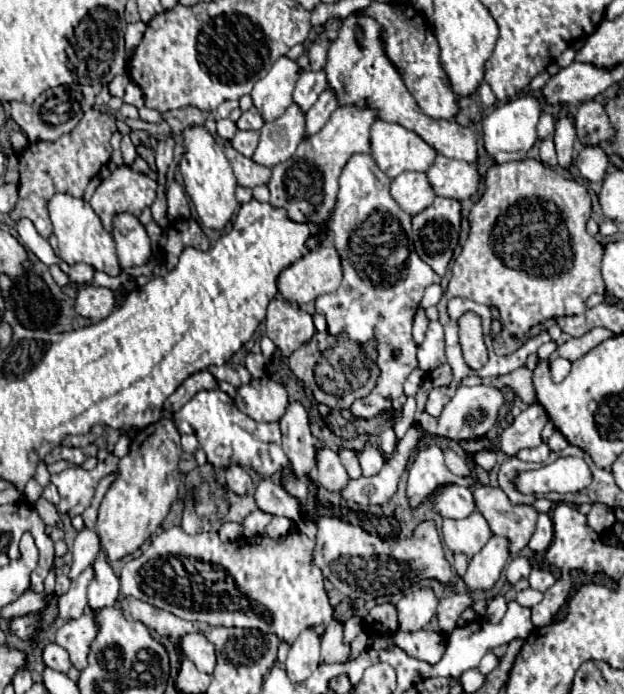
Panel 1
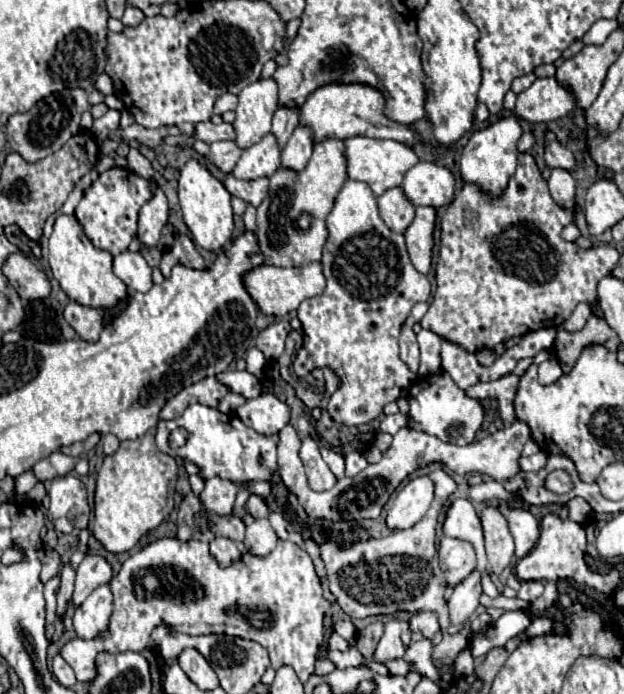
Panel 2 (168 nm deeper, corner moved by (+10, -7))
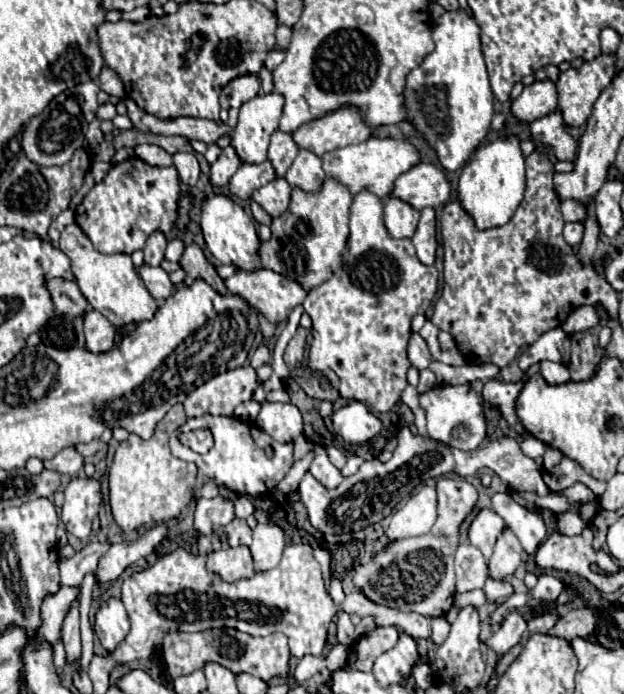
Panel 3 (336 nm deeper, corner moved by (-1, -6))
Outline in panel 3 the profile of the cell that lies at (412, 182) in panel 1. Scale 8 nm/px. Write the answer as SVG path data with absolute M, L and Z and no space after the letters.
M386 199L384 207L384 223L392 237L412 237L420 219L420 211L408 207L408 203L400 203L400 199Z

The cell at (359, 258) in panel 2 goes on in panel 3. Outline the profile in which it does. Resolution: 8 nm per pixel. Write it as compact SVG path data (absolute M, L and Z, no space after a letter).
M360 191L354 199L352 199L352 207L350 207L350 237L348 237L348 243L346 243L346 249L344 249L344 255L342 255L342 267L340 271L336 271L332 275L332 279L328 279L326 283L322 283L320 287L312 289L308 293L308 297L304 299L302 307L304 311L310 315L312 319L312 345L310 345L310 355L308 355L308 369L312 371L324 371L324 367L332 369L340 381L342 381L342 389L340 389L340 397L344 397L346 401L360 401L364 405L368 405L372 409L372 413L380 415L380 413L388 413L398 401L400 401L400 395L402 391L406 389L406 371L410 369L410 361L406 357L406 345L408 345L408 339L412 335L412 329L410 329L410 321L412 317L420 315L420 313L426 313L432 305L432 299L436 297L436 291L438 291L438 271L436 267L426 267L418 261L416 257L416 251L414 251L414 245L410 239L394 239L390 237L386 225L384 225L384 201L376 195L372 195L370 191Z

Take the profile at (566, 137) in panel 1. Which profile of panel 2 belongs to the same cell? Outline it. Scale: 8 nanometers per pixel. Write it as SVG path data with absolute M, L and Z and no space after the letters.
M553 168L549 178L551 198L565 210L575 210L575 180L563 168Z

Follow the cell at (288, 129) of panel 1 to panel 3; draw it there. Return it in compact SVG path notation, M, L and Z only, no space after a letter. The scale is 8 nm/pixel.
M268 159L264 163L242 163L240 169L230 179L230 193L240 199L250 199L252 191L262 187L264 183L272 181L276 177L272 163Z

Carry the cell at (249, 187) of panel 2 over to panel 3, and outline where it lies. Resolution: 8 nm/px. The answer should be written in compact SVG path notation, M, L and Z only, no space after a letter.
M276 177L252 193L252 199L272 217L282 215L288 209L292 187L284 177Z

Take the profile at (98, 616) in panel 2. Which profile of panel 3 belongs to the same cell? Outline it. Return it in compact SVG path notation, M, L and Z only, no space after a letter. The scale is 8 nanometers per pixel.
M110 597L108 601L104 601L100 605L100 609L96 611L94 617L94 625L92 625L94 633L98 635L102 647L106 651L116 649L116 645L128 635L130 631L130 623L128 623L128 613L122 605L122 599L118 597Z

